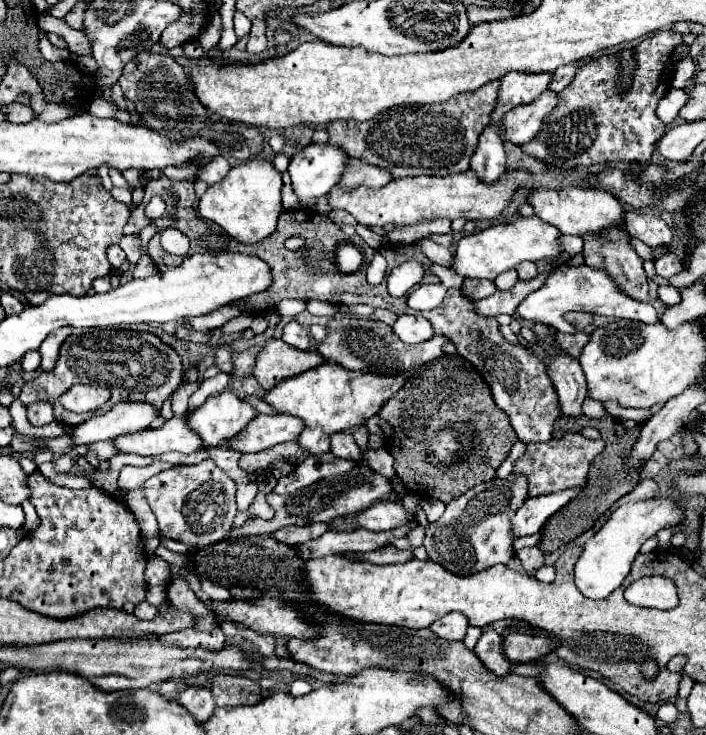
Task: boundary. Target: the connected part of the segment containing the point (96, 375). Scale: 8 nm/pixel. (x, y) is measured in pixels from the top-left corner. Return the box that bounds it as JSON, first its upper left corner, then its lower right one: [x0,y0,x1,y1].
[20,329,182,409]

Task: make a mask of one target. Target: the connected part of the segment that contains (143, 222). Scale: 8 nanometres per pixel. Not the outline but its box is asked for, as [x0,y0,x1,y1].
[124,201,150,235]

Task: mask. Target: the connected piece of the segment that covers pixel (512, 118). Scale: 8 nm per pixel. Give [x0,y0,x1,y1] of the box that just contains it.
[504,91,558,147]

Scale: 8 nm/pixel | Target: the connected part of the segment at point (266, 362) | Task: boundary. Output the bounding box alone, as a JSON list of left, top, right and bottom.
[254,339,324,389]

